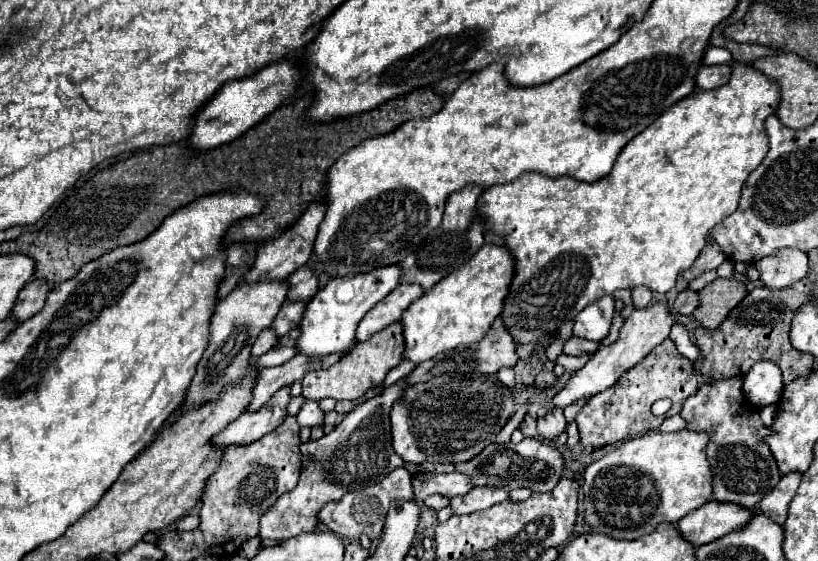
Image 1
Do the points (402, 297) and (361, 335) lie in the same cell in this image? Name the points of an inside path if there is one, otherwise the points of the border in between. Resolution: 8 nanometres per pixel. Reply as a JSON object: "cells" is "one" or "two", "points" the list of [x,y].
{"cells":"one","points":[[382,321]]}

